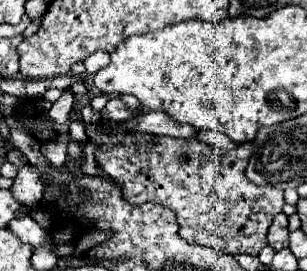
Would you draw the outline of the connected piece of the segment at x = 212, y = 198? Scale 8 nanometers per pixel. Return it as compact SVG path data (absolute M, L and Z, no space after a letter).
M88 127L86 133L88 133L90 141L94 141L94 143L100 145L100 147L96 149L96 161L102 165L102 169L106 171L106 175L110 175L110 177L122 187L124 199L126 199L130 205L140 205L140 203L152 201L152 203L158 203L158 205L174 211L174 213L176 213L176 221L178 221L178 225L180 225L180 231L178 231L178 233L180 233L180 237L182 237L184 241L188 241L188 243L192 243L192 245L212 247L212 249L226 249L228 255L240 255L240 253L258 255L260 249L268 245L266 233L268 233L268 227L270 227L274 215L280 213L282 207L284 207L284 195L282 195L282 191L276 189L276 187L258 187L258 185L254 185L254 183L250 183L250 181L246 179L244 167L248 165L248 159L250 159L250 155L252 155L252 143L242 143L242 145L238 145L238 147L232 149L232 151L224 151L224 149L216 149L216 147L212 147L212 145L208 145L208 143L200 143L198 139L176 139L176 137L148 135L148 133L136 133L136 131L124 131L124 129L98 131L96 127Z

